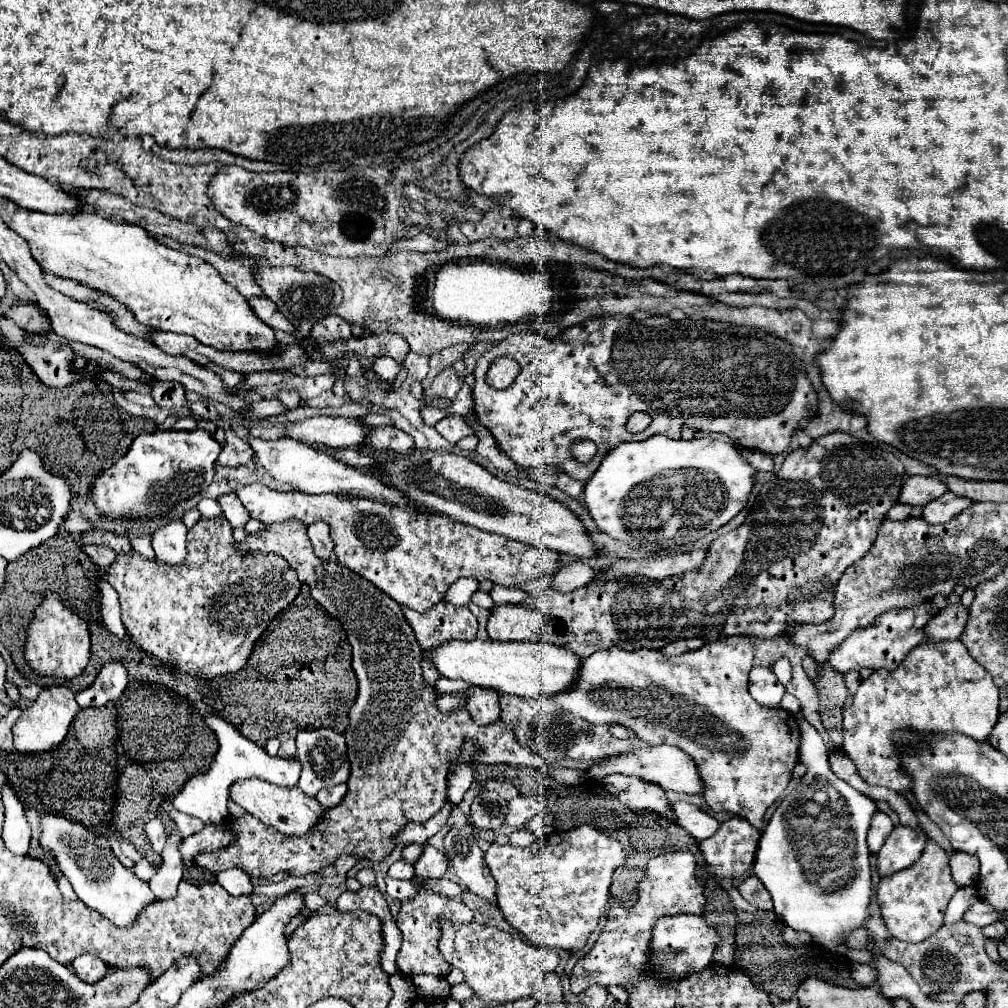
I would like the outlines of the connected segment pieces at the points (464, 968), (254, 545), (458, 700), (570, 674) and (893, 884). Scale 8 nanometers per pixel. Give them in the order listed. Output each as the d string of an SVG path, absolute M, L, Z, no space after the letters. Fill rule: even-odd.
M441 922L441 938L437 942L437 948L445 962L465 974L465 984L471 986L475 994L487 1004L505 1004L529 998L531 994L535 994L536 989L540 988L541 991L545 975L553 974L559 966L559 956L555 950L549 950L545 946L533 946L509 932L501 932L493 926L477 922Z
M285 520L275 526L265 526L257 534L235 542L239 552L273 552L281 554L285 560L291 558L317 558L313 554L313 544L307 536L307 526L295 520Z
M455 692L455 694L441 694L437 698L437 706L441 712L451 712L451 710L457 710L459 706L465 706L467 702L467 696L463 692Z
M453 640L437 650L425 652L429 660L435 662L441 676L445 678L461 678L469 684L493 688L497 692L507 692L525 700L551 698L553 694L561 694L577 682L577 672L581 670L581 658L569 654L561 646L533 640L533 642L493 642L493 640L471 640L461 642Z
M929 840L919 862L903 872L879 880L877 904L881 908L881 916L889 934L903 942L921 942L943 926L947 904L955 892L957 886L951 878L949 858L933 840Z

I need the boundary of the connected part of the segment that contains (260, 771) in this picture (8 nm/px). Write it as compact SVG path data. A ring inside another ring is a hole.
M219 712L203 714L203 720L215 732L217 742L219 742L219 750L217 750L217 754L215 754L215 758L209 766L209 772L191 776L181 786L181 790L175 794L173 806L177 810L181 810L185 814L191 814L191 816L197 816L205 824L221 824L227 818L227 812L219 812L219 806L227 804L229 786L235 780L261 778L261 780L267 780L267 782L277 784L277 786L297 786L297 780L299 780L299 774L301 774L301 764L299 764L297 758L295 760L285 760L281 756L269 756L255 742L241 736L241 732L233 724L229 724L225 718L221 718Z

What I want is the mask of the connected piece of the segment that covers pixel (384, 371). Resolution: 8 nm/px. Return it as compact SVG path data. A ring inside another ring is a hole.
M381 356L373 362L373 372L381 378L381 380L393 380L397 377L401 370L401 365L398 364L389 356Z

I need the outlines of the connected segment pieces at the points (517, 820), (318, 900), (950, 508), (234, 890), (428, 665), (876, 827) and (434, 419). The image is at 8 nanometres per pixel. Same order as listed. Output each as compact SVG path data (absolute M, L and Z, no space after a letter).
M519 794L509 802L509 812L507 812L505 822L513 828L523 828L545 806L547 806L545 796L537 796L537 794L523 796L523 794Z
M305 894L305 906L307 906L307 912L317 912L323 906L327 906L327 900L319 894Z
M945 492L941 498L929 502L923 508L923 518L929 524L945 524L949 522L953 516L961 514L965 508L969 508L973 502L969 498L959 498L953 492Z
M231 868L225 872L217 874L217 882L231 894L231 896L241 896L241 894L251 894L253 892L253 884L249 874L245 874L239 868Z
M423 659L421 661L421 667L425 681L428 684L434 685L434 682L440 678L440 674L435 666L430 661Z
M877 812L877 814L873 816L873 822L871 822L869 834L867 834L869 850L871 850L871 852L877 852L877 850L883 846L885 838L891 834L891 830L893 830L891 818L889 818L887 814L883 814L883 812Z
M423 406L421 408L421 418L423 418L423 422L427 426L435 426L445 416L449 416L449 410L447 408L433 408L433 406Z

